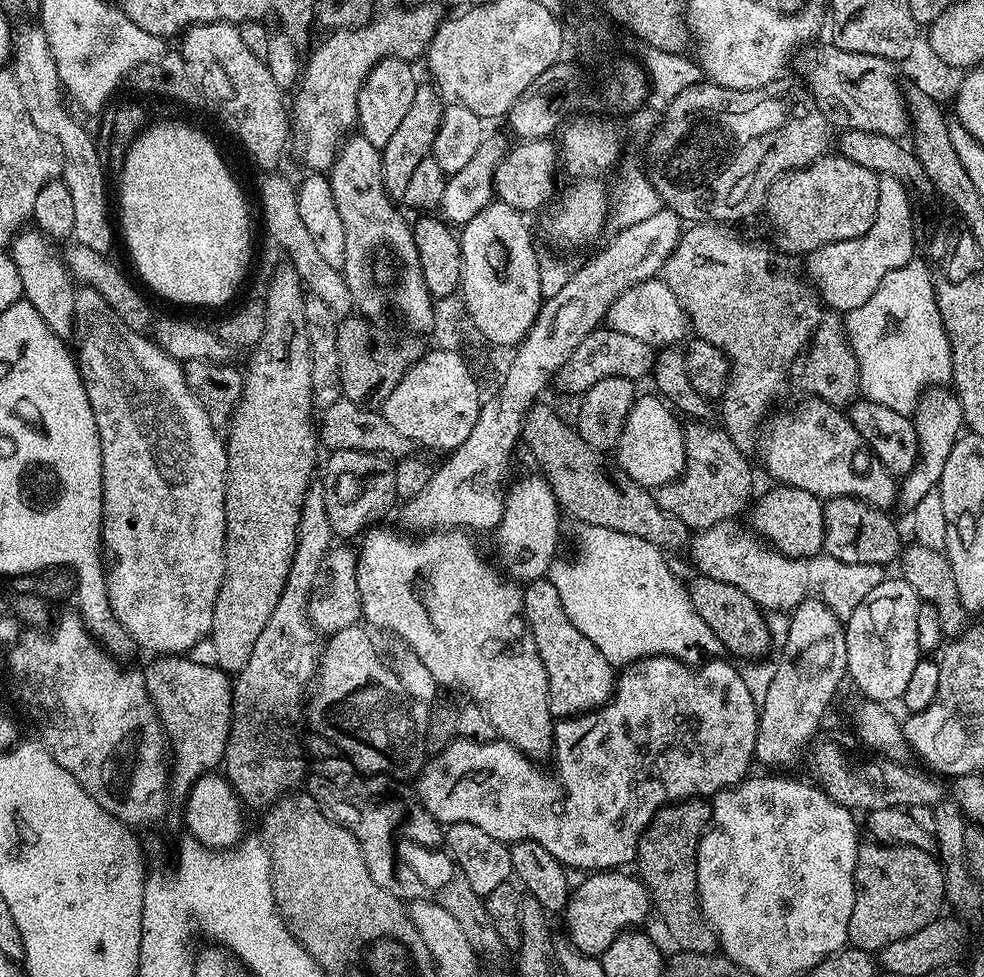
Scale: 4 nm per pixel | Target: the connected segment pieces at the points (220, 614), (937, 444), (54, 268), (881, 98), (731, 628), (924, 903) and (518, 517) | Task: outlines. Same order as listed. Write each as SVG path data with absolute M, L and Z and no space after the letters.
M283 266L268 280L268 296L266 295L266 303L264 309L266 310L266 334L262 334L262 338L257 342L256 347L251 349L250 356L252 361L249 362L248 368L244 372L244 395L239 404L236 406L235 412L232 414L232 419L226 428L226 447L228 449L228 481L226 482L226 498L224 499L224 509L226 510L226 522L228 529L226 530L226 538L224 539L224 577L222 578L222 586L218 590L218 602L214 602L214 618L212 619L212 631L210 633L210 641L212 640L212 652L216 655L214 664L222 671L229 674L239 674L244 669L246 662L250 662L250 654L254 654L254 642L258 642L258 634L262 634L263 628L266 627L266 622L270 622L270 614L274 614L274 606L278 606L278 598L282 598L284 587L286 586L286 578L290 574L290 562L294 558L294 550L296 549L296 539L298 538L298 522L302 514L302 506L304 499L308 493L308 487L314 483L314 476L312 471L316 468L316 448L318 449L318 432L314 427L314 408L312 412L312 400L314 401L314 389L312 386L312 363L310 362L310 338L306 334L306 310L304 309L304 301L306 299L306 289L303 282L300 280L299 274L290 266Z
M933 386L921 394L912 416L912 425L918 434L918 454L914 466L898 484L898 504L907 510L918 506L926 494L937 491L942 469L946 466L946 458L950 458L950 450L956 445L965 427L962 406L955 391L948 386Z
M39 230L28 231L17 232L10 245L12 261L14 266L18 266L18 278L22 278L23 299L28 300L30 306L34 306L34 310L38 310L38 314L42 314L42 322L46 322L46 326L50 326L50 330L54 330L54 334L58 334L60 339L65 342L71 341L76 330L74 302L78 291L77 285L73 281L72 273L68 270L68 265L64 262L63 255L59 251L56 253L57 245Z
M831 42L819 44L805 47L795 57L794 68L797 68L804 75L802 77L803 83L807 85L808 93L814 98L818 110L822 110L829 125L836 127L837 124L840 130L870 131L897 141L904 136L907 137L910 132L910 113L905 89L900 89L900 84L896 81L897 65L891 60L874 54L847 52Z
M699 574L693 577L693 580L689 579L686 584L690 602L694 610L698 610L702 622L706 622L710 630L714 630L721 649L725 653L728 651L729 657L737 656L732 657L737 661L756 660L759 656L766 655L772 644L772 632L764 621L765 613L750 598L750 594L742 594L738 586L730 586L730 582L718 582L718 578Z
M867 843L860 844L860 852L856 856L856 897L854 910L850 910L848 944L863 952L878 954L890 946L890 942L898 942L898 938L906 938L914 934L914 930L922 930L922 926L941 915L940 904L945 903L944 870L933 853L923 852L909 844Z
M536 474L532 480L532 488L516 488L513 492L511 489L507 493L504 513L500 519L500 525L494 529L494 536L496 536L496 548L500 551L501 561L499 560L499 563L511 579L517 582L539 580L552 567L553 560L557 559L558 556L556 547L560 544L560 516L562 517L562 509L557 504L543 475Z

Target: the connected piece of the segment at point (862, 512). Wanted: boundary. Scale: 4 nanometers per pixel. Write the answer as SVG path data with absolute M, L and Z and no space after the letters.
M843 496L823 501L824 505L824 552L838 558L838 562L851 564L878 564L888 566L902 551L902 541L896 529L896 520L888 517L883 508L875 508L865 500Z

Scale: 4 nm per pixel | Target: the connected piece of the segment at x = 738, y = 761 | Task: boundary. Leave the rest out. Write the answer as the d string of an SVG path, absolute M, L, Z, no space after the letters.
M646 656L627 665L621 671L624 673L619 673L616 676L616 690L612 693L612 698L607 704L602 705L601 708L595 708L593 712L582 712L578 716L565 716L555 721L550 751L550 761L552 760L553 766L556 767L556 773L553 776L548 772L543 772L536 765L539 763L533 757L525 756L514 745L508 744L502 739L483 741L457 738L453 744L446 746L446 750L442 750L437 756L431 757L425 763L415 781L415 783L417 782L415 795L418 797L420 805L442 826L468 824L467 826L472 828L486 830L486 834L490 834L490 838L498 838L505 842L533 840L538 842L538 846L542 846L542 850L550 850L550 854L554 854L554 858L568 870L579 870L585 874L591 874L605 870L623 869L635 861L638 842L642 838L646 826L650 826L658 809L664 808L668 804L675 804L677 800L711 798L726 788L735 788L741 780L749 775L750 769L748 767L754 764L756 731L760 721L758 700L757 697L752 697L752 692L748 689L743 674L735 668L737 665L727 659L724 659L725 661L720 659L708 658L693 666L685 664L682 660L675 660L672 656Z

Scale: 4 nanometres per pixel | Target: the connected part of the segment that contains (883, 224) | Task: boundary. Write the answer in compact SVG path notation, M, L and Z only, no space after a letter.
M881 175L878 182L878 214L874 214L874 226L853 240L843 240L816 248L807 253L808 276L811 287L817 296L841 314L850 310L858 310L858 306L870 302L870 294L878 290L878 282L890 274L890 270L898 270L898 266L906 266L906 262L914 259L914 250L918 245L914 238L917 221L912 221L912 200L908 188L898 178Z

